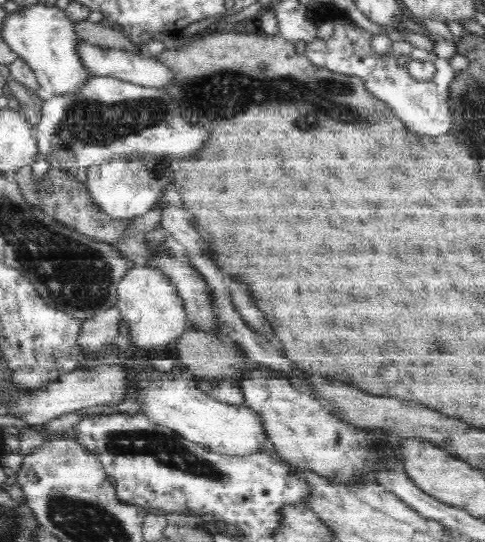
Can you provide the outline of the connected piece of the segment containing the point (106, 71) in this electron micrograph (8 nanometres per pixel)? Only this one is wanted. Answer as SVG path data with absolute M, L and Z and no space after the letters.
M82 40L77 44L77 53L92 77L118 77L136 85L162 88L173 84L173 70L153 55L146 59L140 55L130 55L128 50L102 49Z

